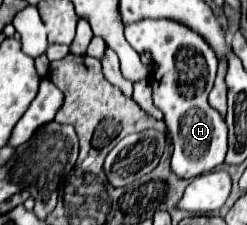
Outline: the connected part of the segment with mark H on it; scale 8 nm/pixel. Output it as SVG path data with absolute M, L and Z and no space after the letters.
M143 20L143 22L131 24L125 28L125 38L137 52L149 52L155 64L155 70L151 74L153 104L163 112L165 116L163 120L173 140L175 150L171 158L171 172L177 178L197 178L199 174L211 172L213 168L223 164L223 158L227 152L227 124L219 116L219 112L207 104L207 94L213 88L217 64L219 64L215 52L207 46L207 42L199 34L191 32L187 26L173 20Z

